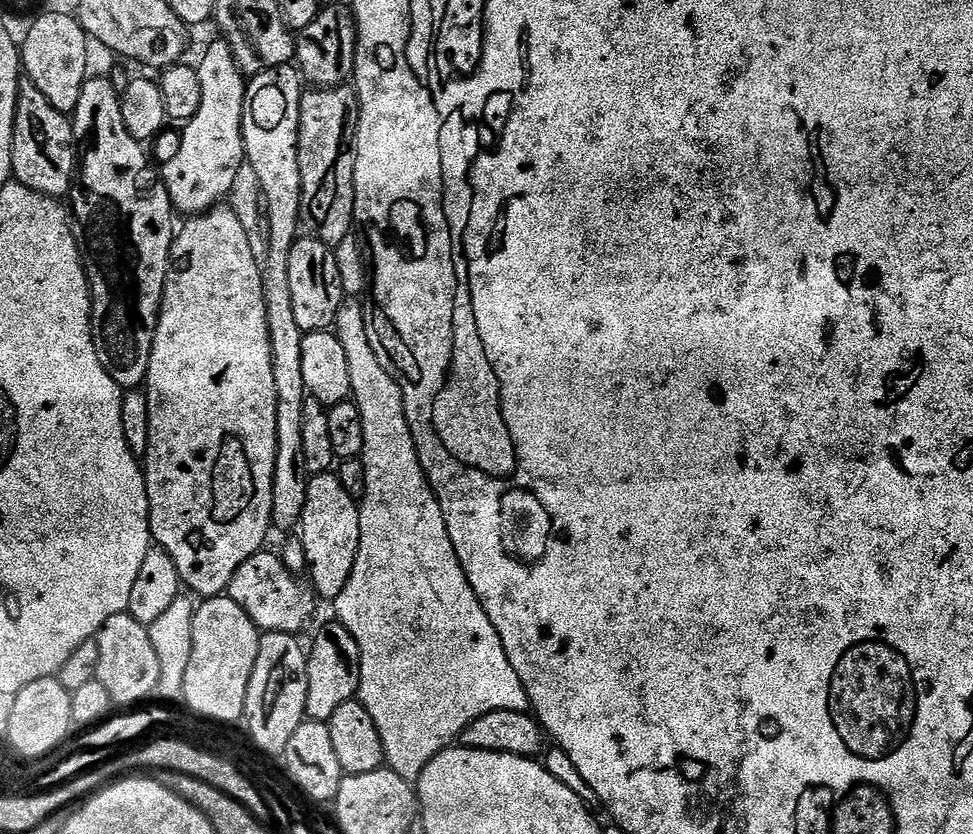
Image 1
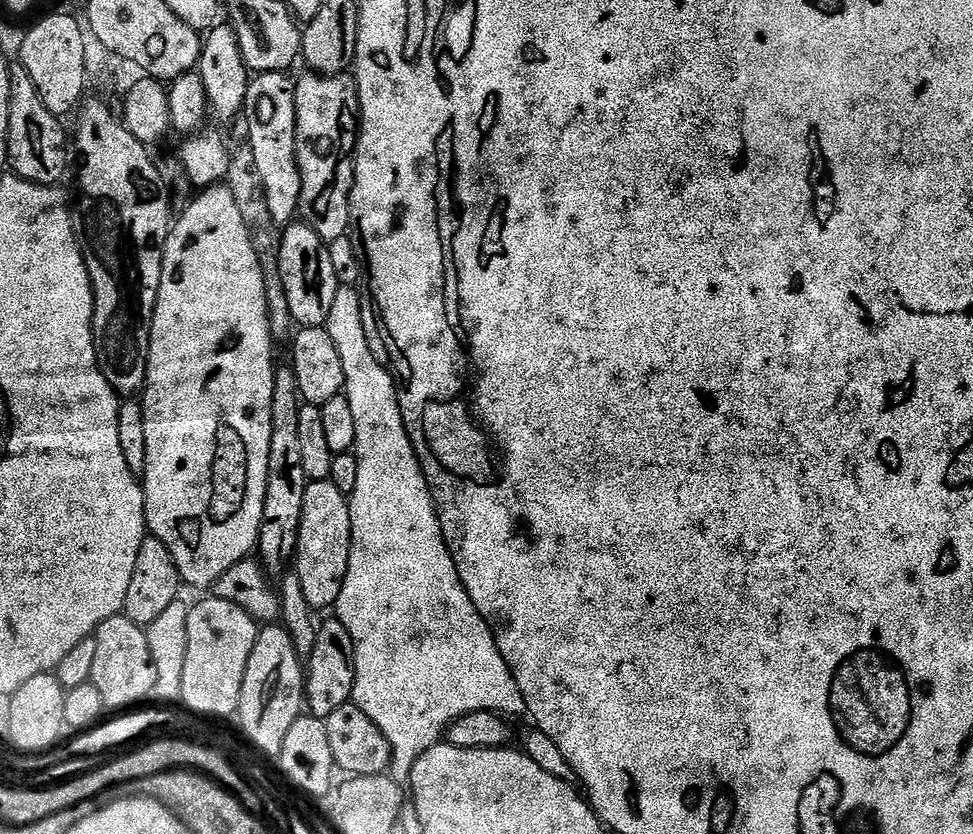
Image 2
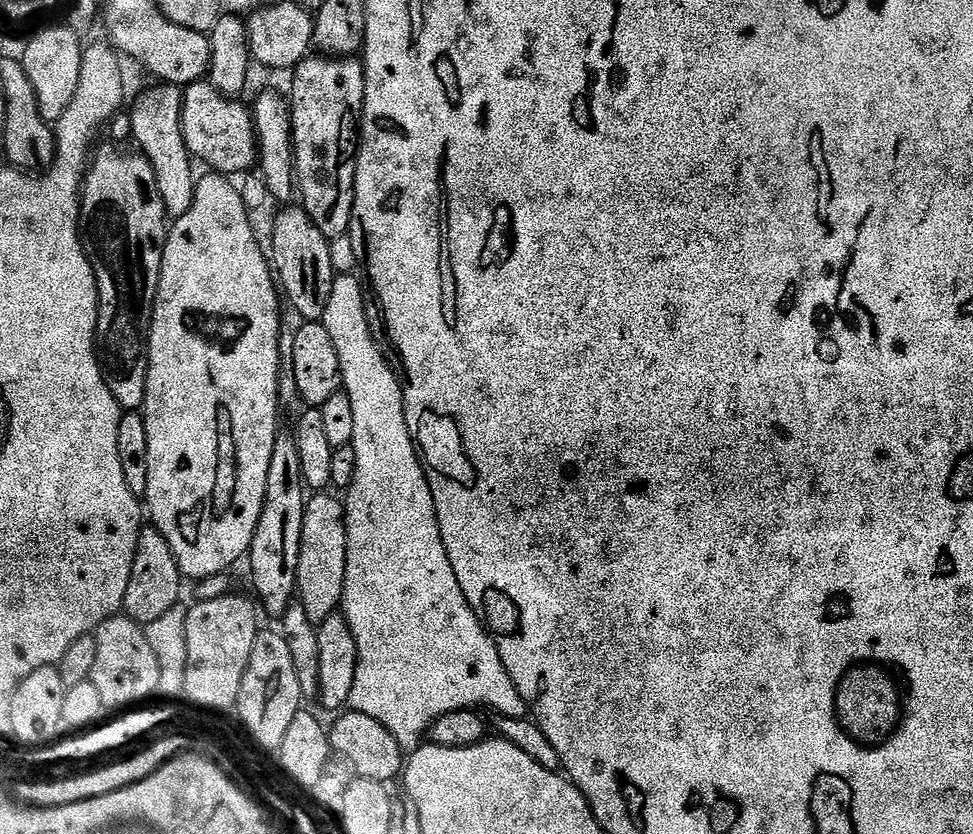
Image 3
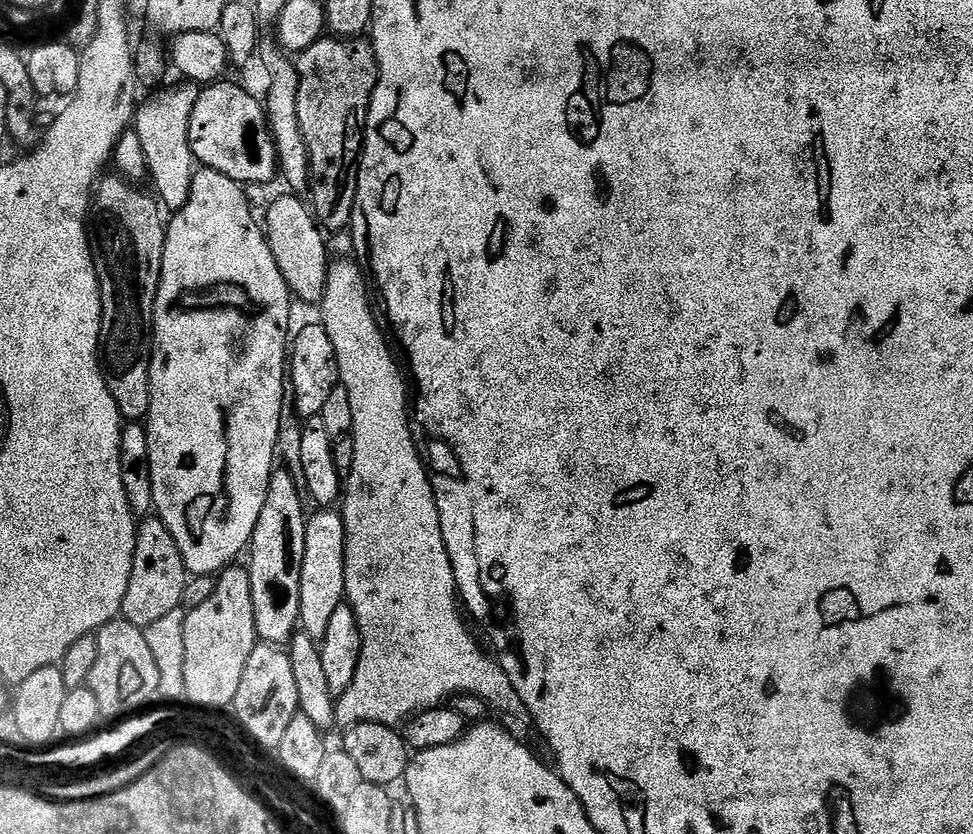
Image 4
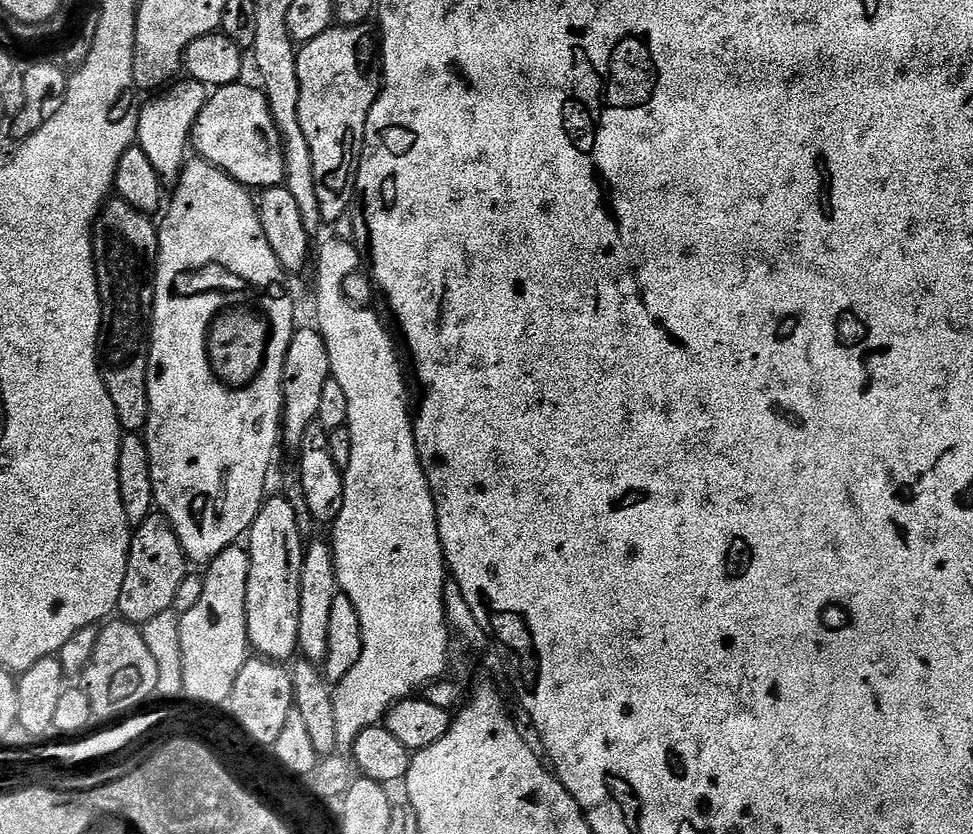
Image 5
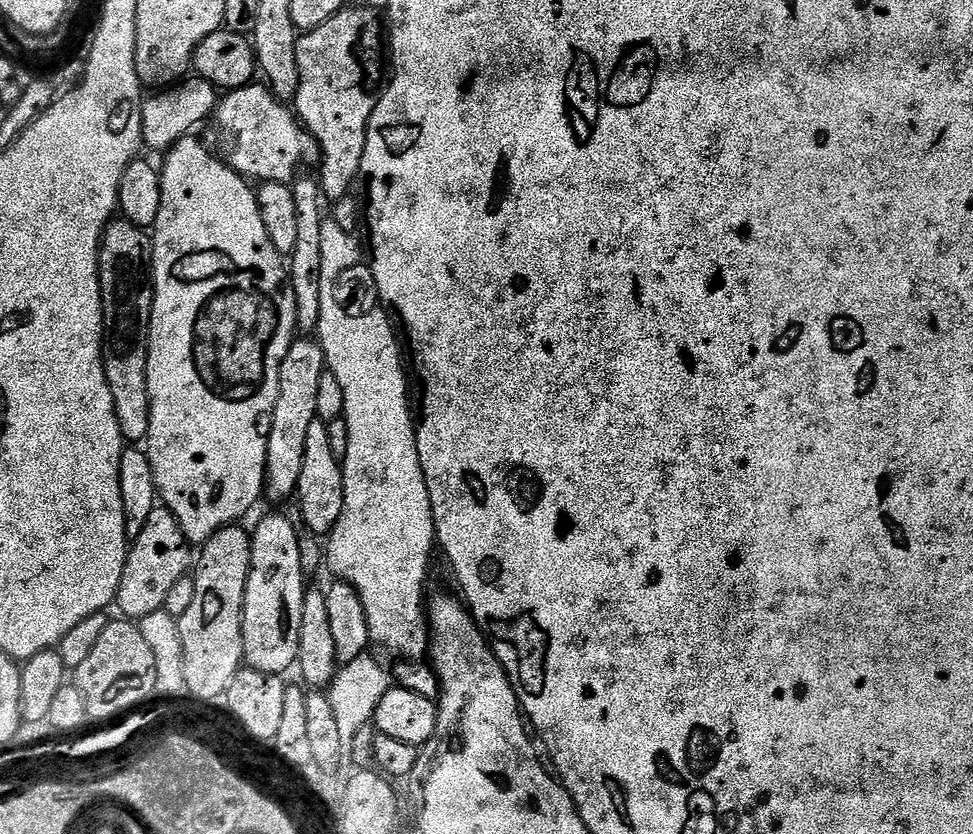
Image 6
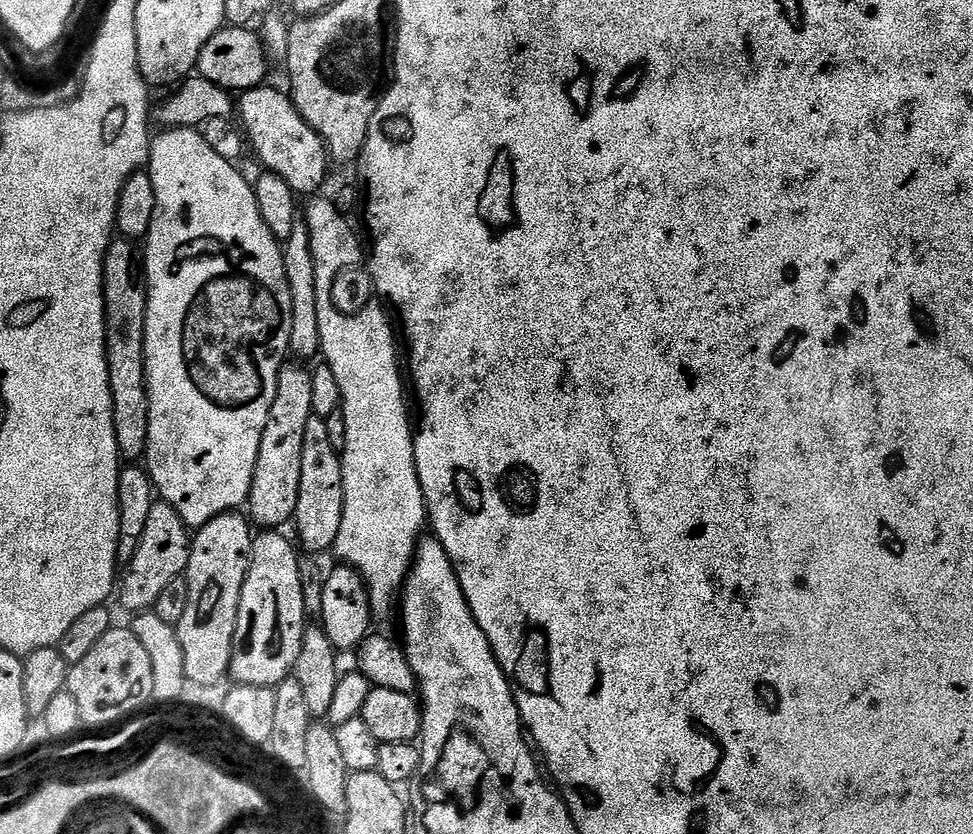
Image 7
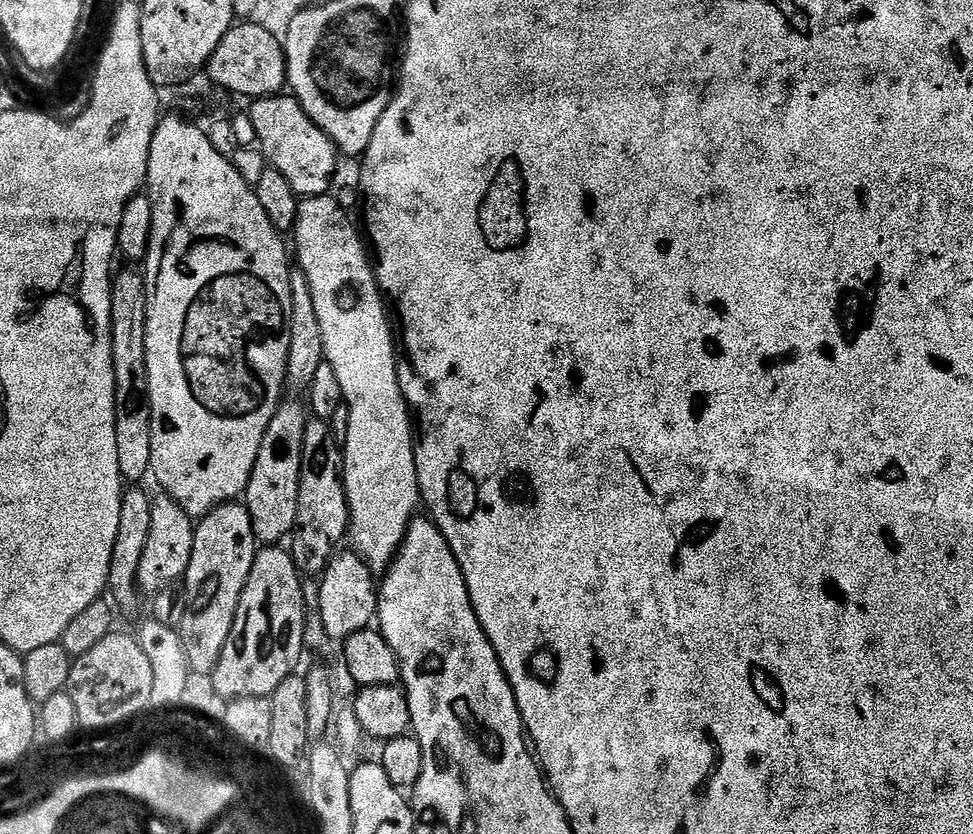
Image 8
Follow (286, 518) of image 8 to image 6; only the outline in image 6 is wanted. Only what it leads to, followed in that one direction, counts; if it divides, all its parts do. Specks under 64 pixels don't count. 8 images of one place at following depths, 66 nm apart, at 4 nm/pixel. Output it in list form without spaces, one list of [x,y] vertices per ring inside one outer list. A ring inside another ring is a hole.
[[[312,338],[293,339],[290,350],[278,370],[278,402],[272,411],[272,428],[268,432],[268,449],[266,450],[266,468],[264,478],[266,481],[266,496],[272,500],[292,500],[296,495],[298,478],[302,478],[302,458],[306,450],[306,433],[310,426],[317,423],[318,417],[318,386],[326,375],[324,351],[319,343]]]

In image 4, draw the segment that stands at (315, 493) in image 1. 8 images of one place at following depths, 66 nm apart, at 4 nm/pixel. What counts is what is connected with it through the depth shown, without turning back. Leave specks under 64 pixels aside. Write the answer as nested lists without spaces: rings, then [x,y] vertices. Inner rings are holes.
[[[316,510],[306,520],[306,554],[302,554],[302,578],[300,579],[299,627],[310,638],[324,639],[330,617],[340,604],[345,603],[344,587],[344,518],[336,510]]]

